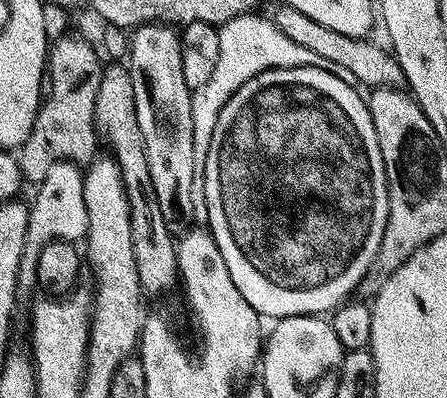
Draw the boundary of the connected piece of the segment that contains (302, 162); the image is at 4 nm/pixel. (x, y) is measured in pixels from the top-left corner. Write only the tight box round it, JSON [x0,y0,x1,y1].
[206,64,388,320]

